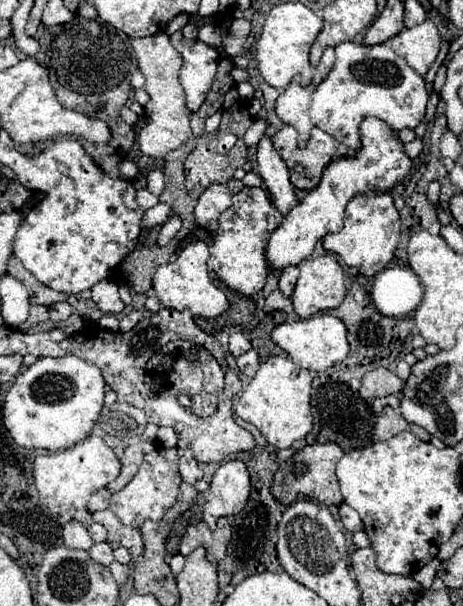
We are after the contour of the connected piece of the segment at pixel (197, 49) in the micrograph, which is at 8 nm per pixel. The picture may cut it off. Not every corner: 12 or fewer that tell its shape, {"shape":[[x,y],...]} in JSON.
{"shape":[[182,32],[170,42],[184,58],[180,84],[196,112],[212,86],[220,54]]}

